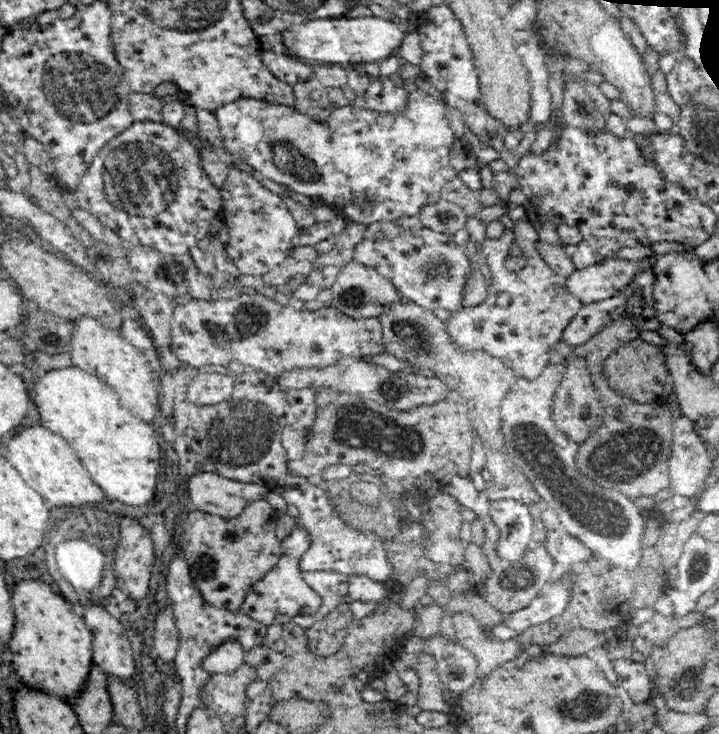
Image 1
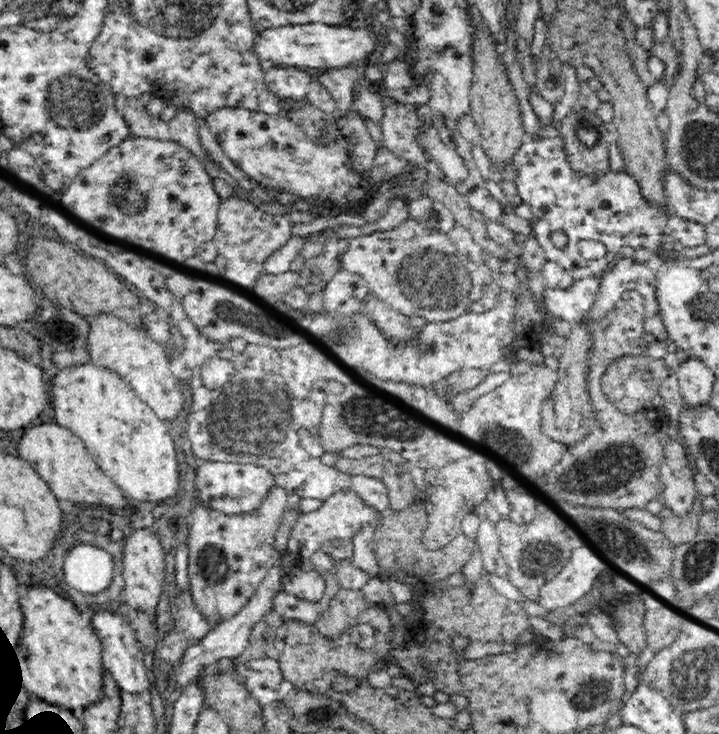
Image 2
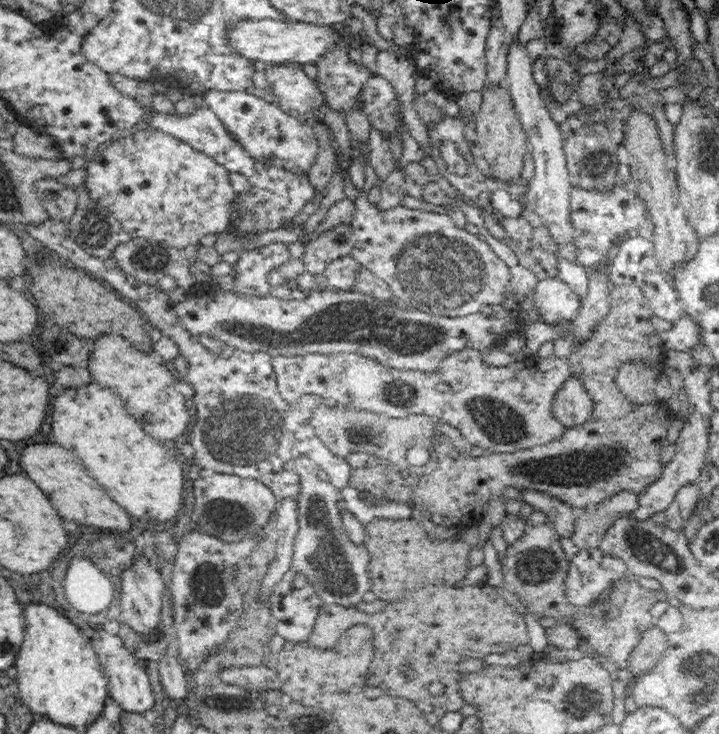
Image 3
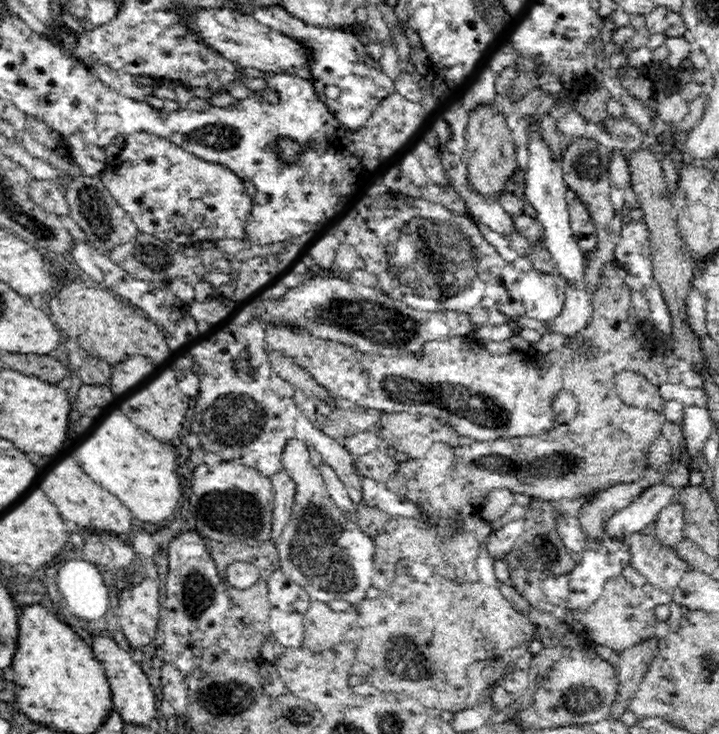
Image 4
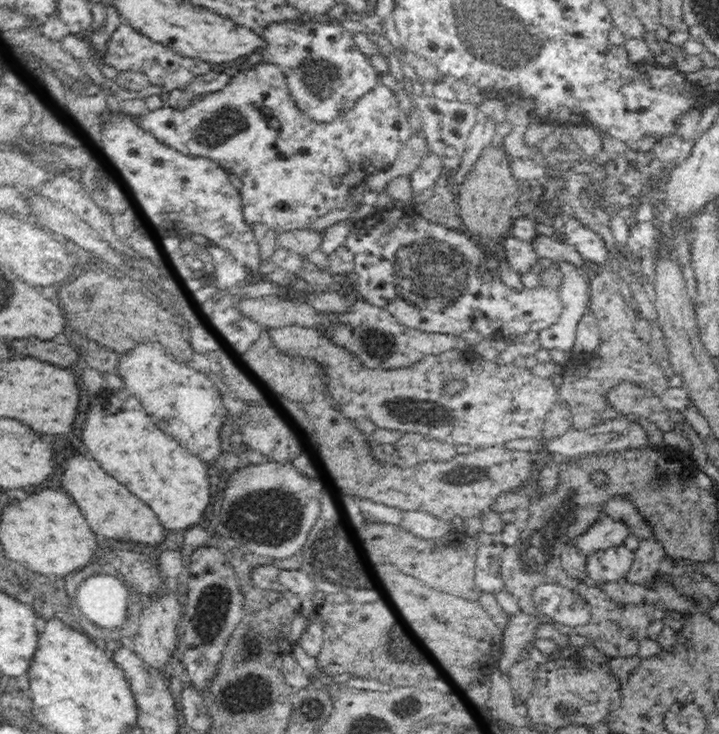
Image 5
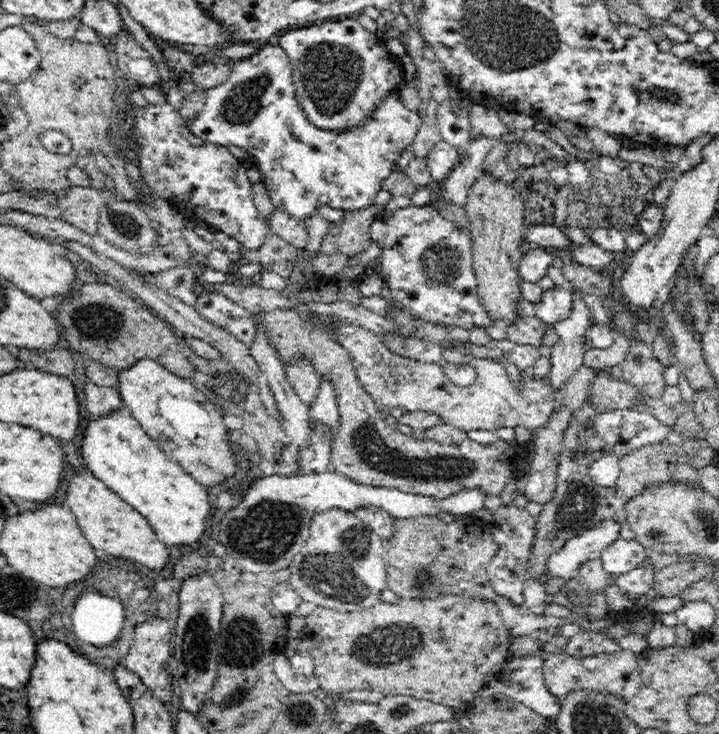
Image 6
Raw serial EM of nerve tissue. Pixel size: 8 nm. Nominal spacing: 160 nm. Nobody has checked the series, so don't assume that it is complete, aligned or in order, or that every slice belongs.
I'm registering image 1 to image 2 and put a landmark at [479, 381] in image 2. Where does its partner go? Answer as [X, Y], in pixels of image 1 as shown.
[486, 369]

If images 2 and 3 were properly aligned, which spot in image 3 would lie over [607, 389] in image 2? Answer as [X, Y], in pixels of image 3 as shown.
[614, 378]

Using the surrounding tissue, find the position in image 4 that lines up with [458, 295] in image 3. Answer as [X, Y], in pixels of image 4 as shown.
[449, 286]

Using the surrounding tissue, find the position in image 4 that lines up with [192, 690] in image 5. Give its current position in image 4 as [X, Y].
[176, 691]

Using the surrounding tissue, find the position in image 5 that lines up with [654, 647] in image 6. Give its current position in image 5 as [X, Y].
[640, 657]

